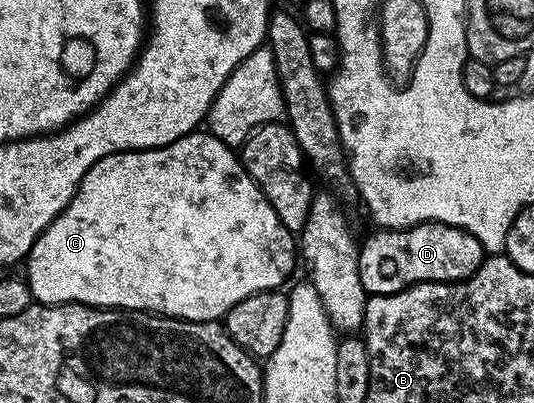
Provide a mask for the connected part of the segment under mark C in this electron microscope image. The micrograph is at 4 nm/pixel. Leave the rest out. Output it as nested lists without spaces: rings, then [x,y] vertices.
[[[197,129],[191,135],[184,135],[178,141],[174,141],[165,147],[152,147],[149,151],[116,151],[112,155],[102,157],[102,161],[98,161],[89,169],[82,177],[80,188],[74,193],[74,197],[70,201],[70,205],[59,217],[47,227],[41,235],[36,238],[35,245],[32,250],[28,252],[26,266],[28,266],[28,275],[26,274],[26,282],[32,291],[33,300],[37,303],[87,303],[90,307],[111,307],[113,309],[123,309],[125,311],[151,311],[158,315],[169,315],[175,319],[185,319],[186,321],[220,321],[227,315],[228,311],[234,306],[242,302],[246,297],[250,297],[259,291],[274,291],[283,288],[285,285],[284,278],[292,271],[292,266],[295,265],[296,259],[298,260],[298,243],[294,238],[293,232],[286,229],[286,225],[282,225],[282,221],[278,217],[278,213],[274,213],[274,209],[270,205],[270,201],[262,193],[262,189],[250,177],[250,173],[244,164],[240,161],[240,156],[229,144],[217,137],[214,133],[208,135],[204,129]]]

